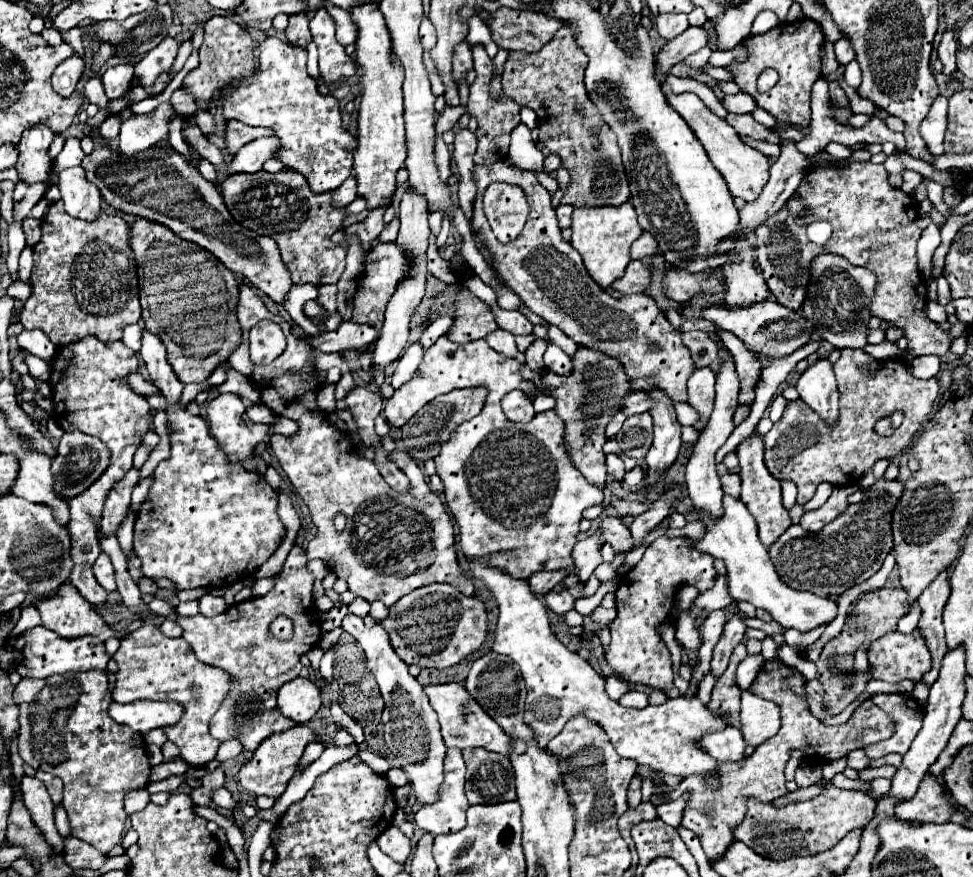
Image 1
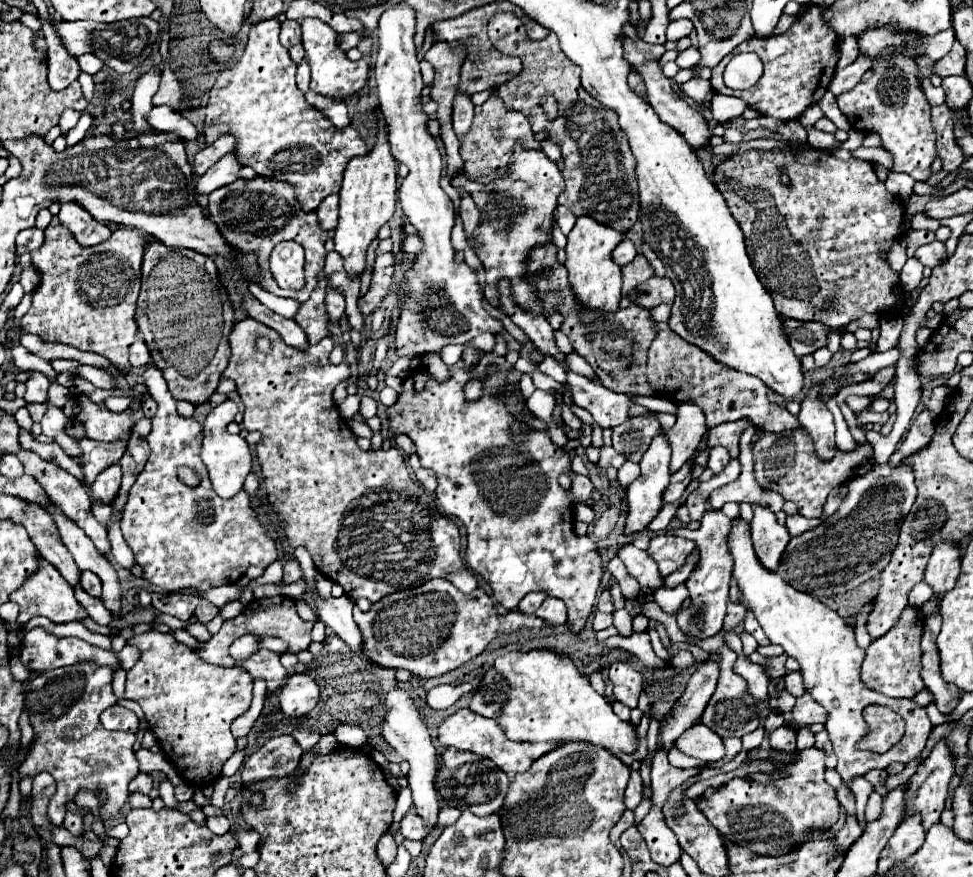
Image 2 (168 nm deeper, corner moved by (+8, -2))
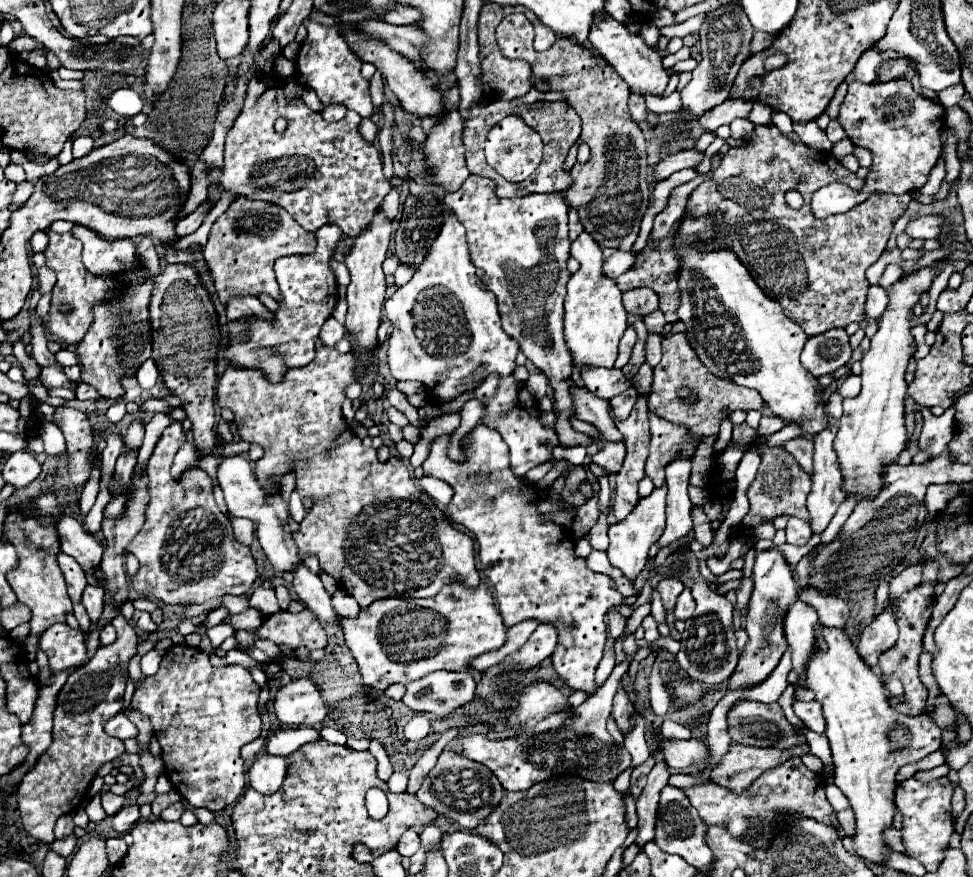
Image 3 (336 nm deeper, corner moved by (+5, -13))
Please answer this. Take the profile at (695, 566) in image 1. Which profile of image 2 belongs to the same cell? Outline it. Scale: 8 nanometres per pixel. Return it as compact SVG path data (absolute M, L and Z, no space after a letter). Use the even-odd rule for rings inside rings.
M658 533L656 537L650 539L650 547L646 549L646 553L658 563L660 575L668 577L670 573L674 573L686 563L688 555L692 555L694 549L696 549L696 543L690 539Z

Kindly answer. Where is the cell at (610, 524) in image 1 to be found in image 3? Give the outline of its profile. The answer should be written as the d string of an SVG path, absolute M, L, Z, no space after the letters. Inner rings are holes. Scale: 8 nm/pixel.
M663 578L659 582L659 592L661 592L661 598L663 598L663 606L666 609L666 616L670 615L671 610L675 608L677 604L677 598L679 594L683 592L683 582L681 580L675 580L675 578Z

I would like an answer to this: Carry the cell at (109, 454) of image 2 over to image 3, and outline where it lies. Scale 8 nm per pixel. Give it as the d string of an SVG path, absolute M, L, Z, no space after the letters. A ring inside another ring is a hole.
M135 418L127 430L125 436L125 446L129 448L141 448L143 444L143 436L145 436L145 422L141 418Z

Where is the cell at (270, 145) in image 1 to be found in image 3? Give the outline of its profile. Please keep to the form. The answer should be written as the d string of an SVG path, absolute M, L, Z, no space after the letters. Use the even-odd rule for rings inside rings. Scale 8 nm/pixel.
M209 198L207 202L203 202L195 212L191 212L189 216L185 216L181 222L177 222L177 226L175 226L175 236L177 238L183 238L183 236L187 236L187 234L193 234L199 226L201 226L201 222L203 222L203 216L207 214L207 210L213 206L213 200Z

